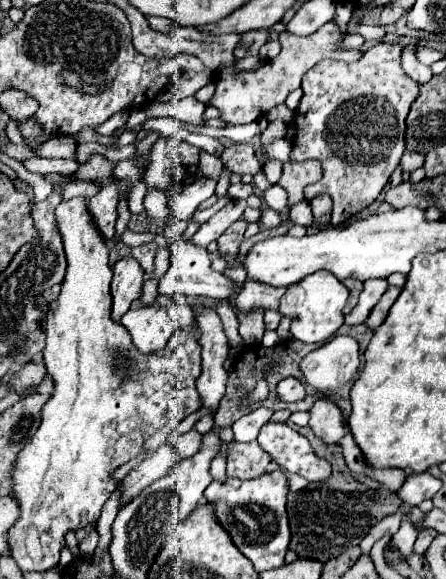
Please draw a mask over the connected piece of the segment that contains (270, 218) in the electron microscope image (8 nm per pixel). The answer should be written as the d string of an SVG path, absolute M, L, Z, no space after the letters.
M271 207L261 209L261 225L263 225L263 229L273 229L273 227L277 227L279 223L281 223L281 219L279 219L277 211L273 211Z

